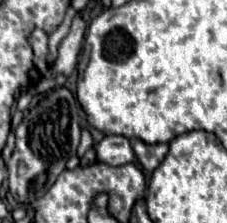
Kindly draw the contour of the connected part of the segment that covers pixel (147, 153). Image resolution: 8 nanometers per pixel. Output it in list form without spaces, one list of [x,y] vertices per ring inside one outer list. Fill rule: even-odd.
[[[133,139],[133,141],[131,141],[131,147],[133,147],[135,155],[137,155],[137,161],[139,161],[147,171],[153,171],[153,169],[159,165],[159,161],[157,161],[157,157],[155,157],[155,147],[153,147],[153,145],[147,145],[147,143],[143,143],[143,141]]]

